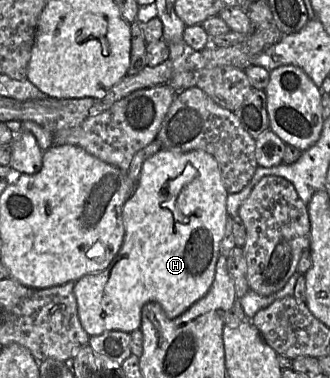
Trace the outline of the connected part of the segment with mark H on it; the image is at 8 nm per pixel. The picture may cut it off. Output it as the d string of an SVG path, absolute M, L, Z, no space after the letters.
M162 148L143 162L135 189L122 208L125 236L118 255L106 269L75 281L79 319L90 337L110 330L131 333L140 329L141 311L148 302L157 302L169 318L177 318L207 294L228 219L228 195L218 162L203 150L174 152Z

